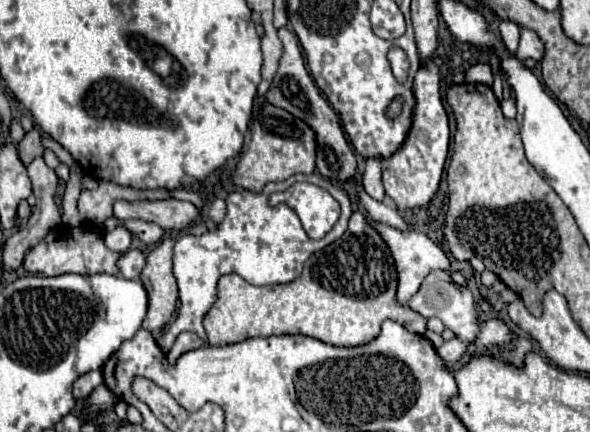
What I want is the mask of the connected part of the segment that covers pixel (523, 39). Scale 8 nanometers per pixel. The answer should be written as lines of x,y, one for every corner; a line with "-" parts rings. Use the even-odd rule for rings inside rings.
520,28
520,44
518,44
516,56
520,60
534,58
536,62
540,62
544,58
544,44
542,44
542,40
538,38
538,34
534,30

